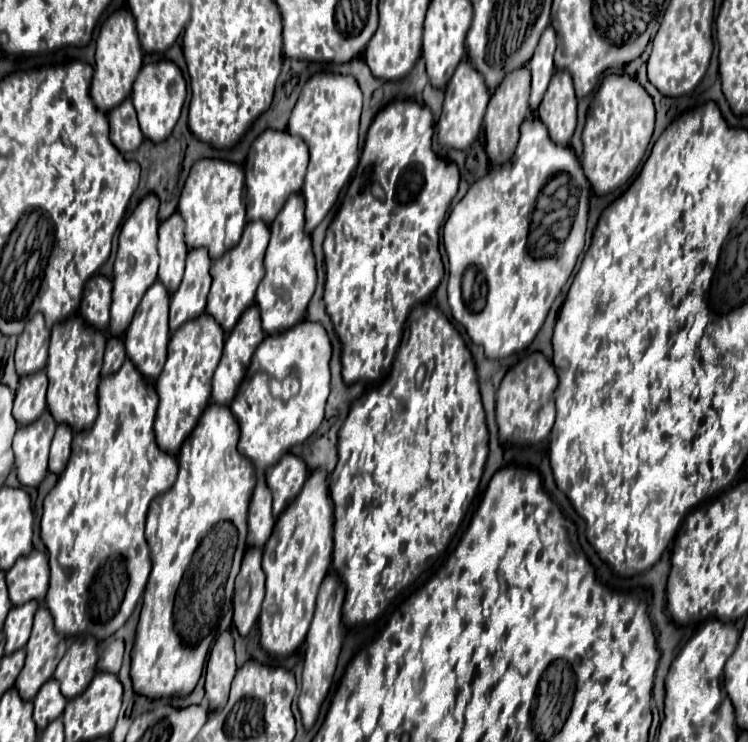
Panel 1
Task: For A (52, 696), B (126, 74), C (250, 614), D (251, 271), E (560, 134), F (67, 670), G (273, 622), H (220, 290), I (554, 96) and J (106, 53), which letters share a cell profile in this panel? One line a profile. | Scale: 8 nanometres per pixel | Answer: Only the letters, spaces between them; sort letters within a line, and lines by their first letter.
A
B J
C
D H
E I
F
G

